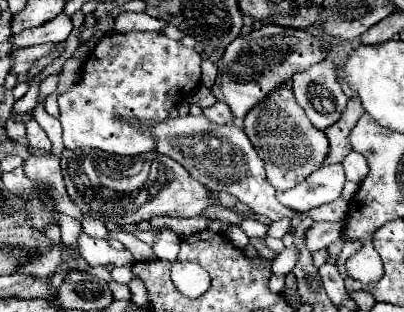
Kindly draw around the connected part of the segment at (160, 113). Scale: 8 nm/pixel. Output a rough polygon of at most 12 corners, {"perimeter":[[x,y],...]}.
{"perimeter":[[104,35],[58,95],[64,147],[152,151],[122,121],[168,117],[200,85],[194,49]]}

